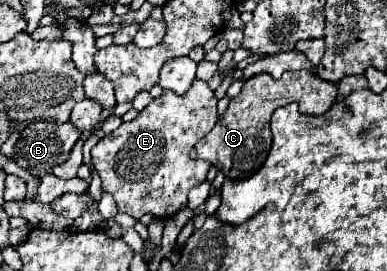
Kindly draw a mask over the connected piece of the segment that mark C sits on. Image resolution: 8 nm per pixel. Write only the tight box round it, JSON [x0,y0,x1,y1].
[196,70,338,180]

